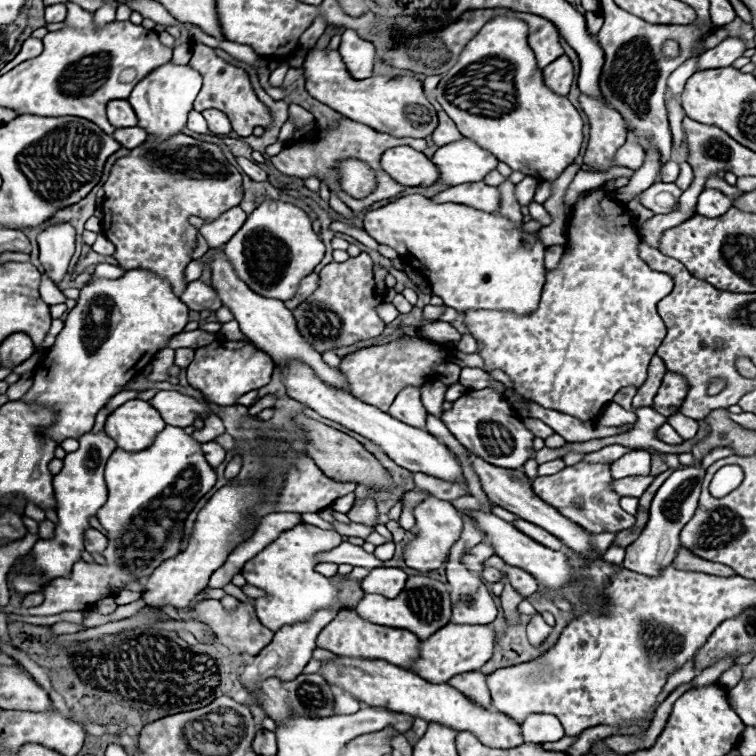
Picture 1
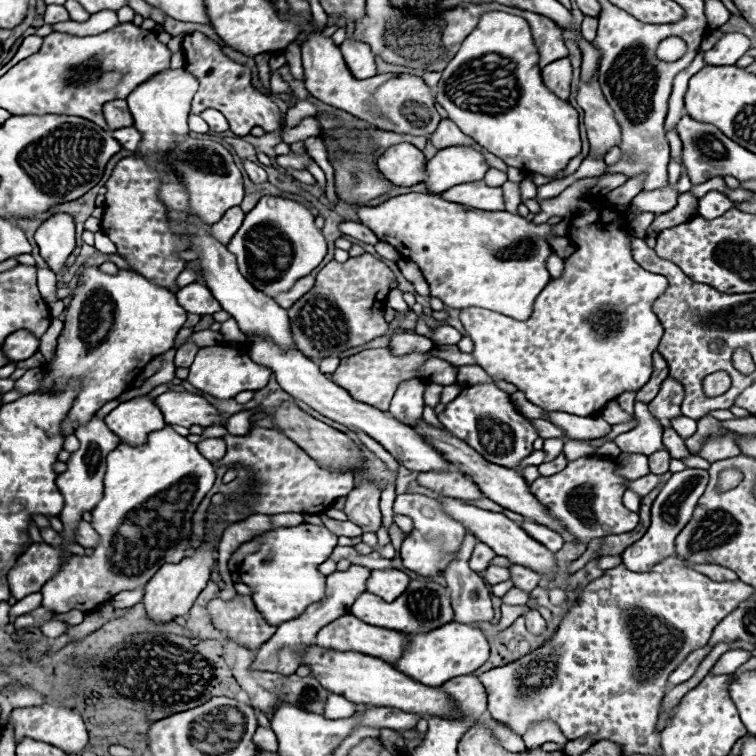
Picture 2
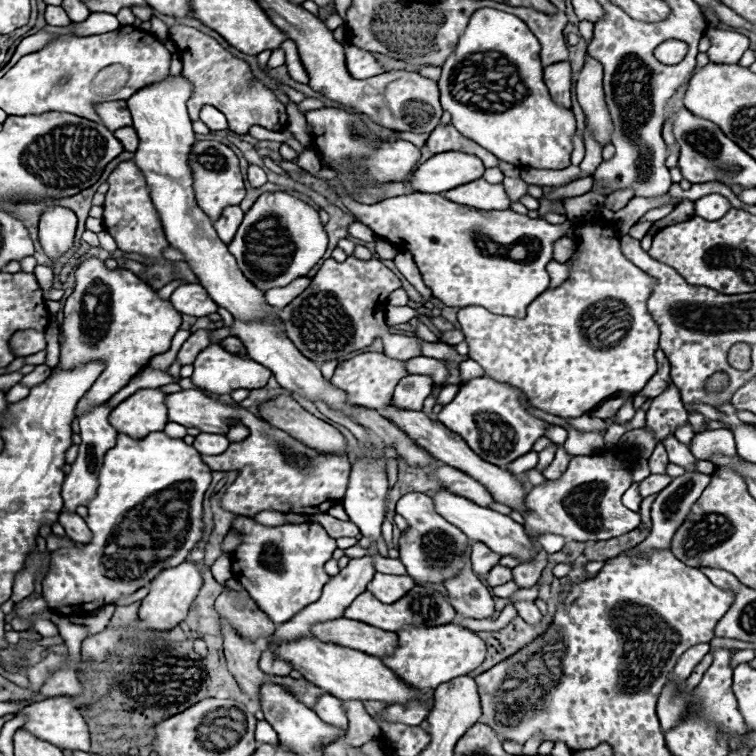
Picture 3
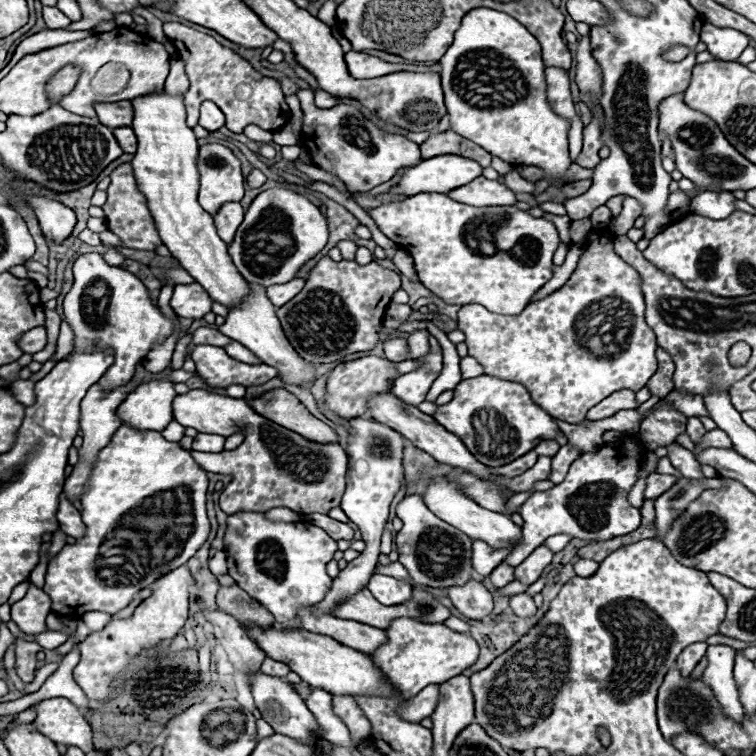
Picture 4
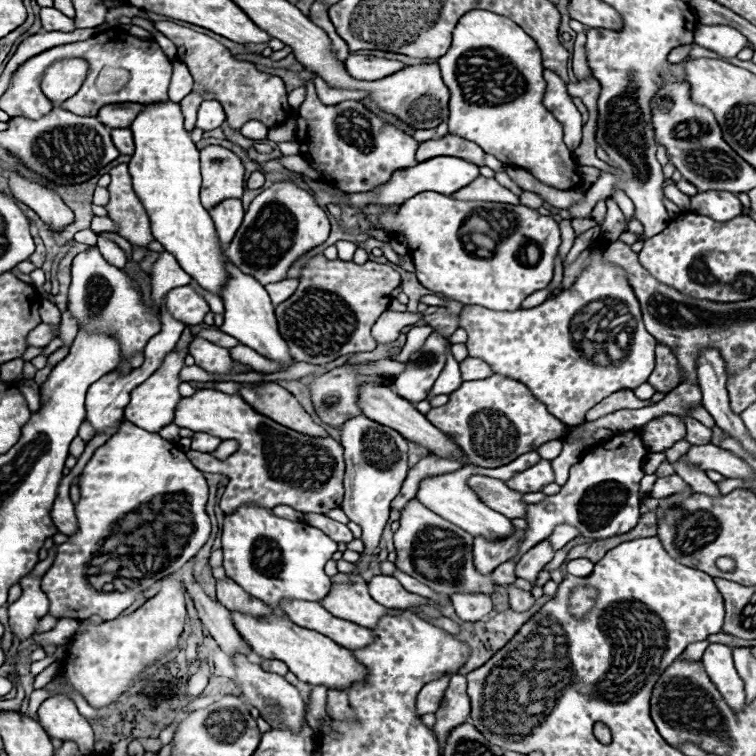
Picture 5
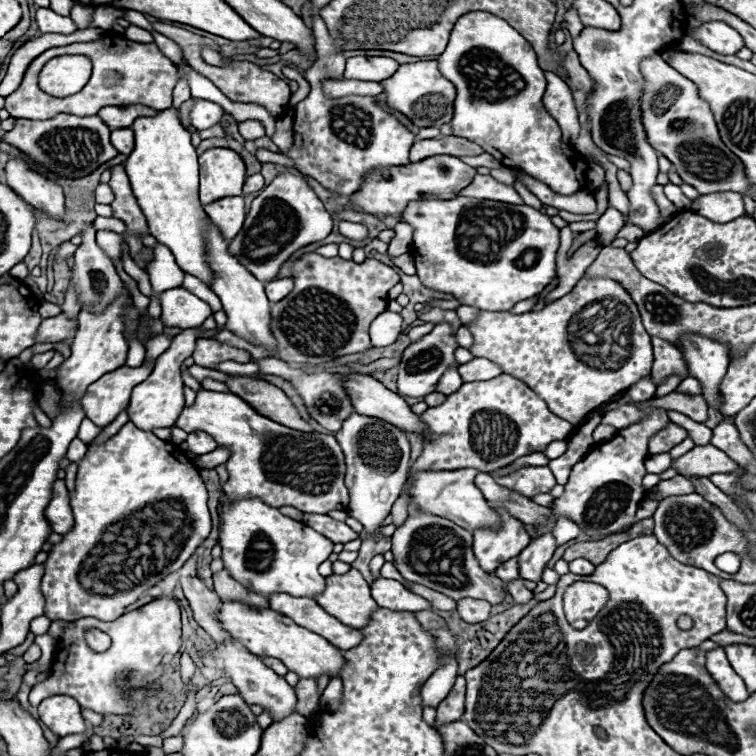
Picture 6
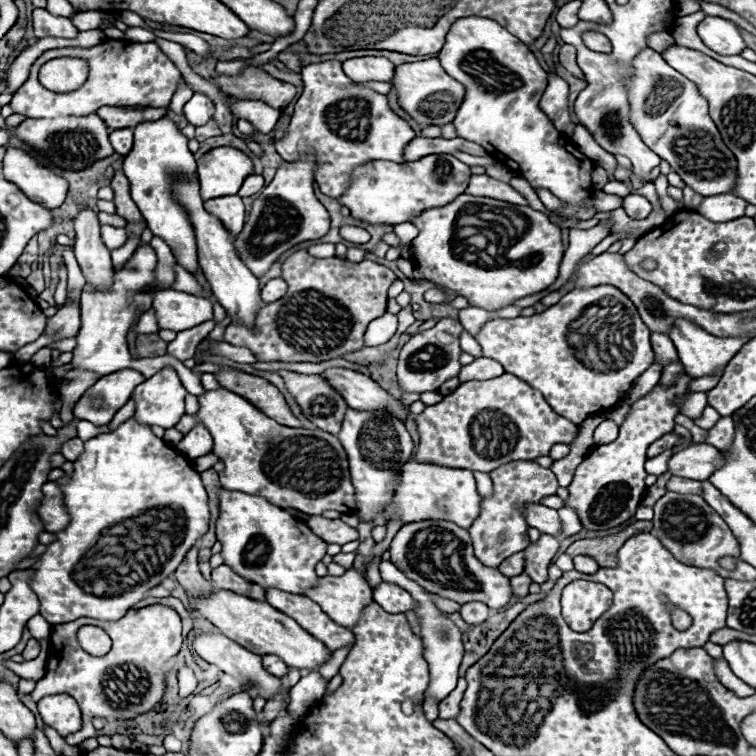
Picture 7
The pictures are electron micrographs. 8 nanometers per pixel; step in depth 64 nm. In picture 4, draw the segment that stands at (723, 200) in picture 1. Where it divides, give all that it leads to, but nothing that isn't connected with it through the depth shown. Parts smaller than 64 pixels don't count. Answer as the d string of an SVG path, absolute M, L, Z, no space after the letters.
M700 192L694 198L694 202L690 202L690 210L710 220L722 220L728 218L736 210L736 206L734 206L734 196L730 192Z

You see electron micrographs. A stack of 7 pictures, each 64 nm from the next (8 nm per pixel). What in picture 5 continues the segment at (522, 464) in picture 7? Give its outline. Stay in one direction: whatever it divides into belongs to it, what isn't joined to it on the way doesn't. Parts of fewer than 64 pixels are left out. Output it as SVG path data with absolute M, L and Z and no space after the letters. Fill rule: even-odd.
M540 460L538 464L530 466L528 470L518 472L510 480L506 480L506 484L512 490L520 490L522 494L526 494L526 492L538 492L542 486L550 484L552 480L554 480L554 474L550 468L550 460ZM516 530L512 536L498 540L498 542L490 542L482 536L474 538L474 566L480 574L490 574L496 566L500 566L502 562L508 562L516 552L518 552L518 544L522 540L524 532Z

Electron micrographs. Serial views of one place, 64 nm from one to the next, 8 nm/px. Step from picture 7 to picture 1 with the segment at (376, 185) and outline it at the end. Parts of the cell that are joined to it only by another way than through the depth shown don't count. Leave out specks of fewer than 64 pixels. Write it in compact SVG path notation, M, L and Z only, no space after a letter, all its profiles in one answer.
M470 138L444 144L432 156L432 162L440 168L440 182L444 184L468 184L480 182L488 172L496 170L498 160L494 154L476 146Z

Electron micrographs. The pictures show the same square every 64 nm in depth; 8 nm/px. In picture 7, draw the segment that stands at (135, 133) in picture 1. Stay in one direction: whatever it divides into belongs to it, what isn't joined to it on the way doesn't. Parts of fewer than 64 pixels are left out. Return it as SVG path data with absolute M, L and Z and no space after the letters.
M118 128L118 130L112 130L110 132L110 142L114 146L114 150L118 154L128 154L134 146L134 134L132 134L132 128Z

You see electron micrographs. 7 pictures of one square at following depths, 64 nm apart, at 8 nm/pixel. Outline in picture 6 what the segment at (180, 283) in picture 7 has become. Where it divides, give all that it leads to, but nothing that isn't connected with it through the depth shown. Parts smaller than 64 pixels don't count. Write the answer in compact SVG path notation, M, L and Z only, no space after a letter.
M185 273L182 287L189 290L200 299L206 301L210 305L213 313L222 309L222 304L218 296L211 290L209 286L204 284L195 276Z

